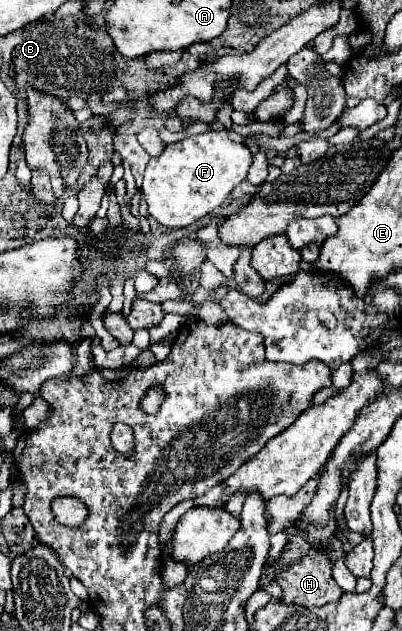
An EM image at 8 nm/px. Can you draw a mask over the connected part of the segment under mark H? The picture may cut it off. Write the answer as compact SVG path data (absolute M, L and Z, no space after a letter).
M321 549L311 551L307 559L281 571L277 583L283 589L287 605L321 607L343 595L343 589L331 577L329 557Z

